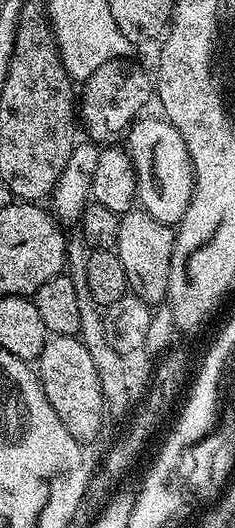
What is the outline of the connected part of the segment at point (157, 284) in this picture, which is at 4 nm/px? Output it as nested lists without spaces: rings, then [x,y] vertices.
[[[131,209],[120,218],[120,237],[116,250],[124,269],[126,286],[134,297],[146,304],[161,304],[166,298],[175,234],[175,228],[171,224],[156,221],[156,217],[141,209]]]

